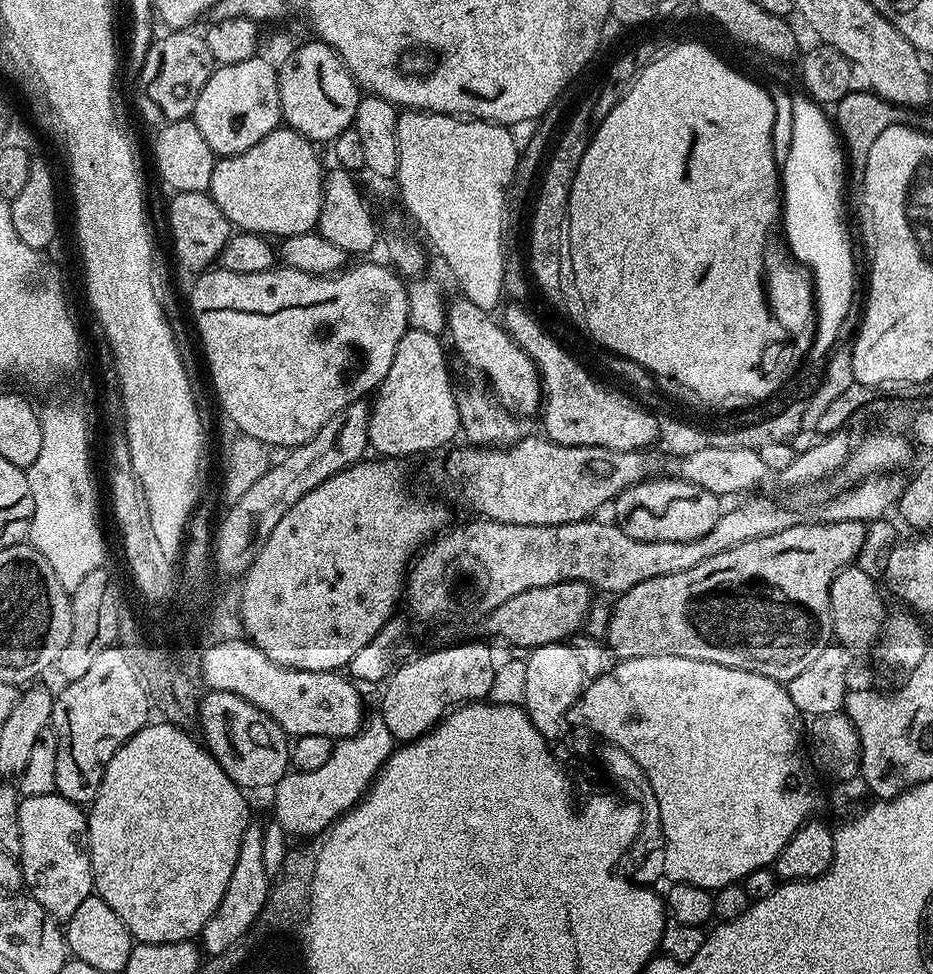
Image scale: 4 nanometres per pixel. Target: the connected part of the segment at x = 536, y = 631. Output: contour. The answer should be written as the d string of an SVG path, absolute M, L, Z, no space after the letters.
M567 580L561 584L522 590L522 594L514 594L514 598L502 602L502 606L483 617L482 624L490 635L501 636L502 639L509 640L514 647L524 650L567 641L585 627L594 605L592 595L593 589L583 580Z

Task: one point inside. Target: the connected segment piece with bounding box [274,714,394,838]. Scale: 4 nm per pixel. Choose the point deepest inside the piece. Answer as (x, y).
(307, 803)

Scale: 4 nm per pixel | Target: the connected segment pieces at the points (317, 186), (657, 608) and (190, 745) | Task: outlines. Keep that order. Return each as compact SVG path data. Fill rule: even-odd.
M281 126L237 156L217 159L210 178L212 201L237 229L269 238L306 234L316 228L322 210L325 169L320 169L313 141Z
M797 522L788 528L778 530L769 536L754 538L726 550L722 554L714 554L714 558L706 558L698 566L690 570L682 570L682 574L666 574L662 578L650 578L646 582L638 582L630 590L619 593L615 597L616 605L612 604L606 631L606 648L609 653L620 660L630 658L646 658L647 656L677 656L678 658L694 658L702 662L714 662L718 666L730 666L734 670L757 672L766 678L774 678L787 682L810 666L828 644L833 643L832 616L831 616L831 582L843 568L851 565L857 559L860 548L863 546L866 524L865 522L834 522L826 524L803 524Z
M168 724L139 728L114 754L114 758L110 758L96 799L92 801L86 816L88 822L86 843L88 856L92 860L92 887L95 895L101 896L106 906L110 906L110 910L114 910L118 918L122 918L133 941L142 944L177 944L183 940L191 941L201 935L210 917L218 910L223 895L226 894L227 883L230 882L234 864L238 859L243 832L250 826L248 800L244 797L247 795L230 779L226 770L222 770L222 766L213 758L207 747L199 739L191 740L188 736L190 735L185 729Z

